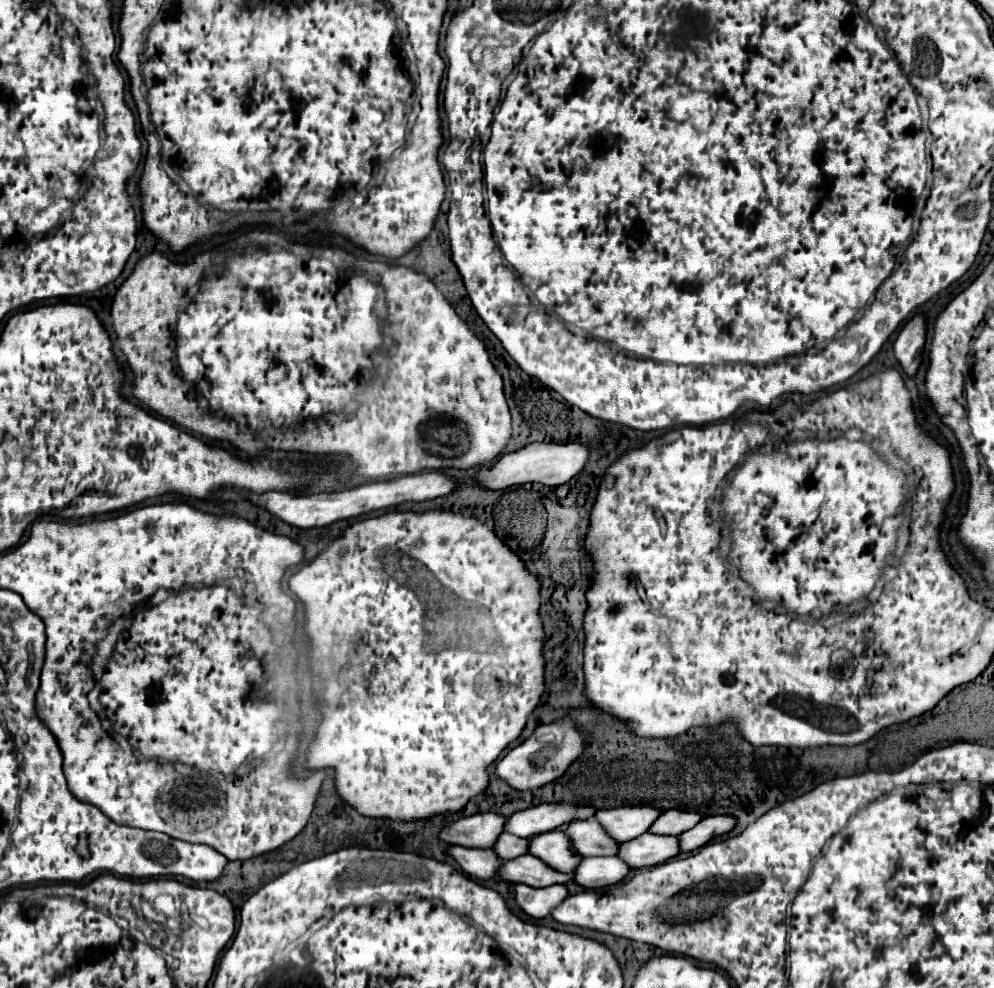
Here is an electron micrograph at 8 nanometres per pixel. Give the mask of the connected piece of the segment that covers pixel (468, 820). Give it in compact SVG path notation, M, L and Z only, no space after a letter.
M494 812L464 816L442 828L438 838L466 848L492 848L492 840L496 840L496 836L502 832L502 822L504 816Z

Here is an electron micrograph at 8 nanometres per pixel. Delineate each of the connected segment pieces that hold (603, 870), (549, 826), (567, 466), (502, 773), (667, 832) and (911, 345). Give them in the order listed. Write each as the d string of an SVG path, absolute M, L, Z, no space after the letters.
M604 856L604 858L582 858L580 864L574 868L572 876L574 882L582 888L604 888L618 884L630 868L616 856Z
M538 804L538 806L532 806L532 808L506 816L504 832L528 840L540 832L550 832L560 824L592 818L592 812L594 812L594 808L590 808L590 806Z
M534 442L518 452L504 454L496 464L492 464L486 470L478 472L478 478L482 484L490 490L502 490L512 484L524 484L524 482L538 482L548 486L560 486L570 482L576 474L582 472L590 458L590 448L584 444L542 444Z
M558 720L546 726L538 726L528 740L512 748L500 762L496 762L494 774L512 790L518 792L536 790L560 778L566 772L566 768L582 754L582 750L584 750L582 734L572 726L570 720Z
M666 810L662 812L654 824L648 828L650 834L658 836L676 836L688 828L692 828L702 816L696 812L682 812L682 810Z
M914 316L904 324L900 330L896 342L894 342L894 356L900 364L900 370L906 376L914 376L920 362L922 362L922 350L924 350L924 338L926 338L926 324L922 316Z

